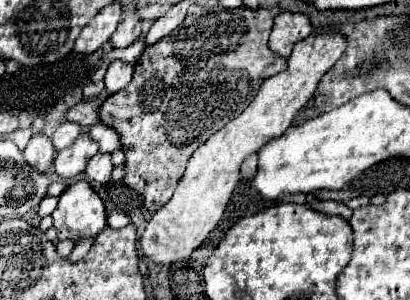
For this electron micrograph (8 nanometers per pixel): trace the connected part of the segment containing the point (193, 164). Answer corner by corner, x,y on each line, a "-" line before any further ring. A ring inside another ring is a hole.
335,30
311,34
309,38
301,40
287,60
289,68
265,80
253,102
195,150
185,170
185,178
181,178
177,184
173,198
153,214
139,240
145,258
171,264
175,260
189,258
191,252
201,246
207,234
213,232
223,218
223,212
239,184
239,168
243,160
259,152
259,148
263,148
267,142
279,138
291,126
295,114
311,100
321,76
343,56
345,46
347,42
343,34
337,34

